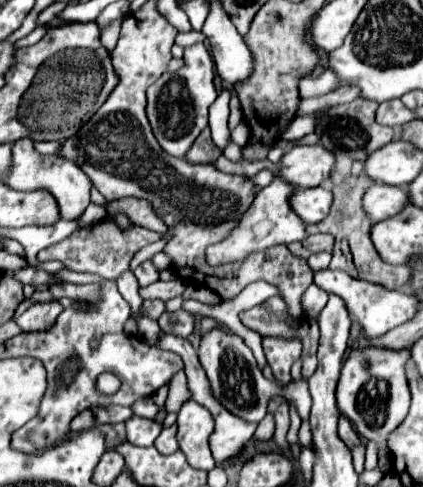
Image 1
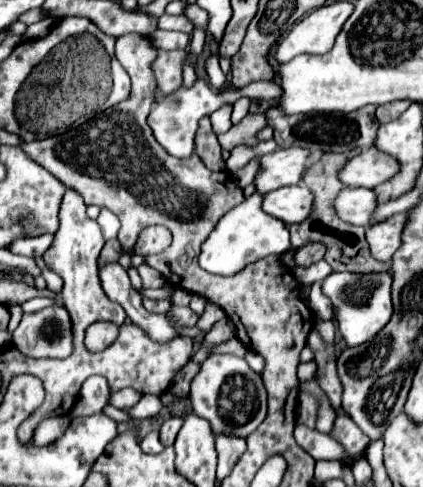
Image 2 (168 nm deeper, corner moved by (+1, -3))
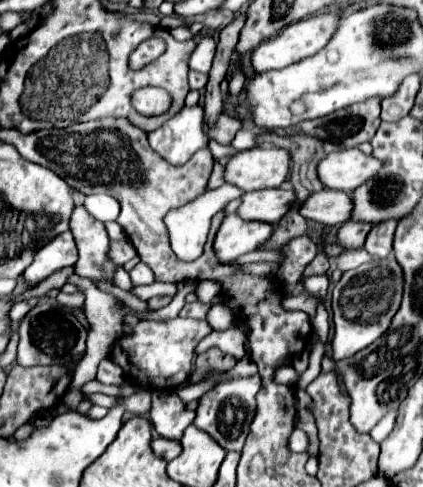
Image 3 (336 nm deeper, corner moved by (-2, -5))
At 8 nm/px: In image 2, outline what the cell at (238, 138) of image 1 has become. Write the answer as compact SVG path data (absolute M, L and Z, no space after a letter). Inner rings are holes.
M241 98L233 104L233 116L231 116L231 122L233 124L239 124L243 116L249 114L249 106L251 106L251 100L249 98Z

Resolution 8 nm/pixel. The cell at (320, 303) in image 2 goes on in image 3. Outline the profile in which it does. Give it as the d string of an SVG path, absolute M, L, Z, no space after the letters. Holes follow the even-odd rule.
M326 274L308 276L308 278L304 278L304 288L306 288L310 294L314 294L314 296L324 298L324 296L326 296L326 290L328 290L328 276L326 276Z

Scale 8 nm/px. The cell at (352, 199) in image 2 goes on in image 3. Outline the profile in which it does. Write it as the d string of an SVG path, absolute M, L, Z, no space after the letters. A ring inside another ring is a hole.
M320 190L306 198L300 206L300 214L306 220L324 224L324 226L340 226L348 220L348 210L352 210L352 198L340 190Z

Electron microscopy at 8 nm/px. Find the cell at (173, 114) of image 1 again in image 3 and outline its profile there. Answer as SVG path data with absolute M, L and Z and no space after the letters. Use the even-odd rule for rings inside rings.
M184 106L164 126L148 134L150 148L158 152L172 166L180 166L192 158L194 152L208 144L208 136L202 132L204 108Z

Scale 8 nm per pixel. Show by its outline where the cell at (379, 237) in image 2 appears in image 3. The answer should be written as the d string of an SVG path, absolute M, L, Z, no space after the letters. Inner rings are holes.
M382 222L382 224L372 226L364 244L366 252L374 258L386 258L392 252L394 228L396 228L396 222Z

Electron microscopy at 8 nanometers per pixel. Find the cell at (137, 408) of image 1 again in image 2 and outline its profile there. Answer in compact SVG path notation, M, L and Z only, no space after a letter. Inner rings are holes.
M125 388L125 390L119 390L119 392L113 392L111 394L111 404L119 410L131 410L137 402L139 402L141 394L133 388Z

